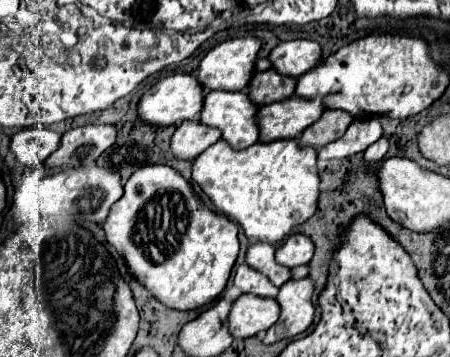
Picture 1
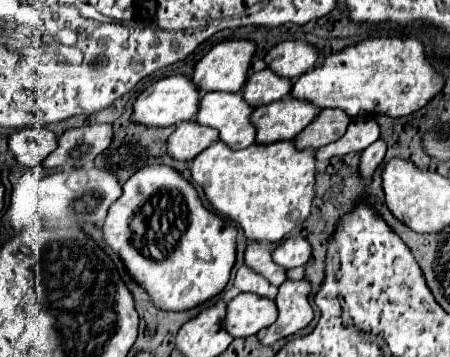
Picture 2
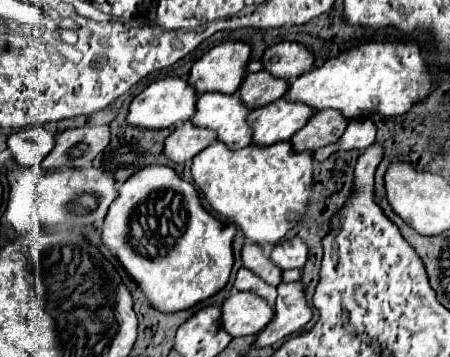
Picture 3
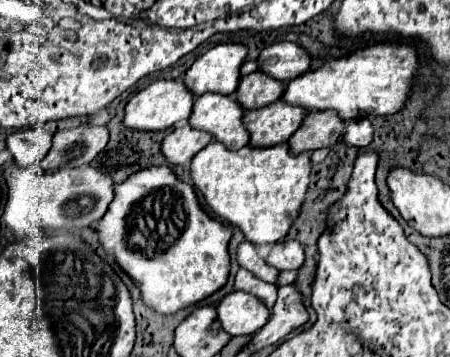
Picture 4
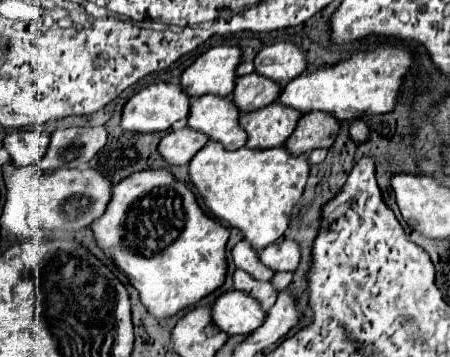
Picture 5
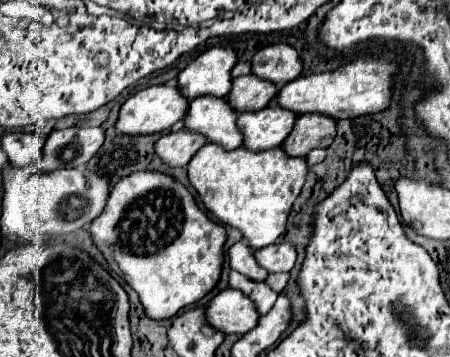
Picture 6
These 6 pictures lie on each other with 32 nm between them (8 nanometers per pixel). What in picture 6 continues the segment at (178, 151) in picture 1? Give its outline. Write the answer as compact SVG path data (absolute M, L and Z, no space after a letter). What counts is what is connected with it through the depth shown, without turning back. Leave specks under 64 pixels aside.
M186 128L164 134L156 142L156 154L168 164L168 166L186 166L190 158L198 152L200 146L206 144L206 138L198 132L190 132Z

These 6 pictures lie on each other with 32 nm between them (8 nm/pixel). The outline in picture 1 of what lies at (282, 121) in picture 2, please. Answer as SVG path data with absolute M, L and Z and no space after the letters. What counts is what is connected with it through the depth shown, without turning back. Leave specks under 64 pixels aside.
M300 96L262 106L258 112L260 142L298 138L322 116L324 110L326 108L320 100L304 100Z

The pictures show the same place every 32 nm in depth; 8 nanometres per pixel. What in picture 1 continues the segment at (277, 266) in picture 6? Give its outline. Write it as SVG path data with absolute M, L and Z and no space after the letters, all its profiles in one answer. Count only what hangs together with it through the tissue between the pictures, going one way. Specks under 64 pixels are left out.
M296 232L290 234L286 238L286 242L276 250L276 262L286 266L286 268L294 268L300 264L308 264L314 256L314 244L308 236Z

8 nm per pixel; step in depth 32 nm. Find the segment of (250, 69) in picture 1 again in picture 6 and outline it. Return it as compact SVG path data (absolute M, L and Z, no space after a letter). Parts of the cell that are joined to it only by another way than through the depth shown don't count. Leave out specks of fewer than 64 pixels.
M210 48L190 62L178 76L178 88L188 100L198 96L228 96L232 88L232 68L238 62L232 48Z

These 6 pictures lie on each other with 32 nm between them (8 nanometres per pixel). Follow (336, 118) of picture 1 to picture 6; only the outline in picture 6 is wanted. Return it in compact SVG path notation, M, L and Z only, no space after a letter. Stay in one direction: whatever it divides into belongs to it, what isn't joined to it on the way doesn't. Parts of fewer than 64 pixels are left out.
M318 112L304 114L296 120L292 134L282 148L290 156L306 156L314 148L328 148L336 138L336 120Z

